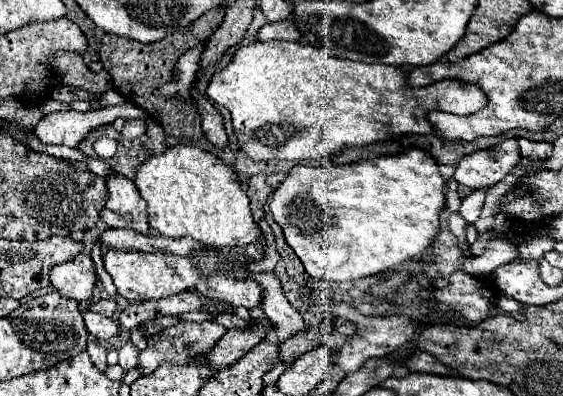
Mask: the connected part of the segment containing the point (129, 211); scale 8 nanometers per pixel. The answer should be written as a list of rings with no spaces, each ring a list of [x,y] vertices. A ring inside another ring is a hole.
[[[114,175],[108,181],[110,197],[100,213],[108,227],[128,227],[142,235],[150,233],[146,217],[146,201],[140,197],[136,185],[124,175]]]

